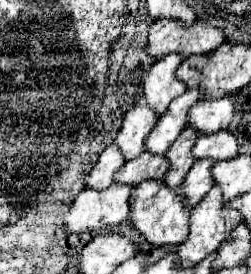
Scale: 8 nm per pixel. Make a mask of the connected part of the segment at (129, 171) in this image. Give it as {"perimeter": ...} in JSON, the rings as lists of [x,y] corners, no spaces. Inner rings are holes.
{"perimeter":[[[141,152],[139,158],[125,162],[117,176],[113,176],[115,184],[131,184],[137,186],[143,180],[163,180],[169,164],[165,156],[153,156],[149,152]]]}

